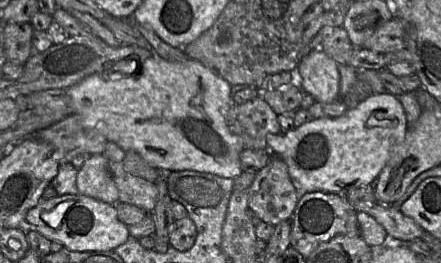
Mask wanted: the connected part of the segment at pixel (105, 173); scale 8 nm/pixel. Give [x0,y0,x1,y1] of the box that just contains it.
[77,154,119,205]

